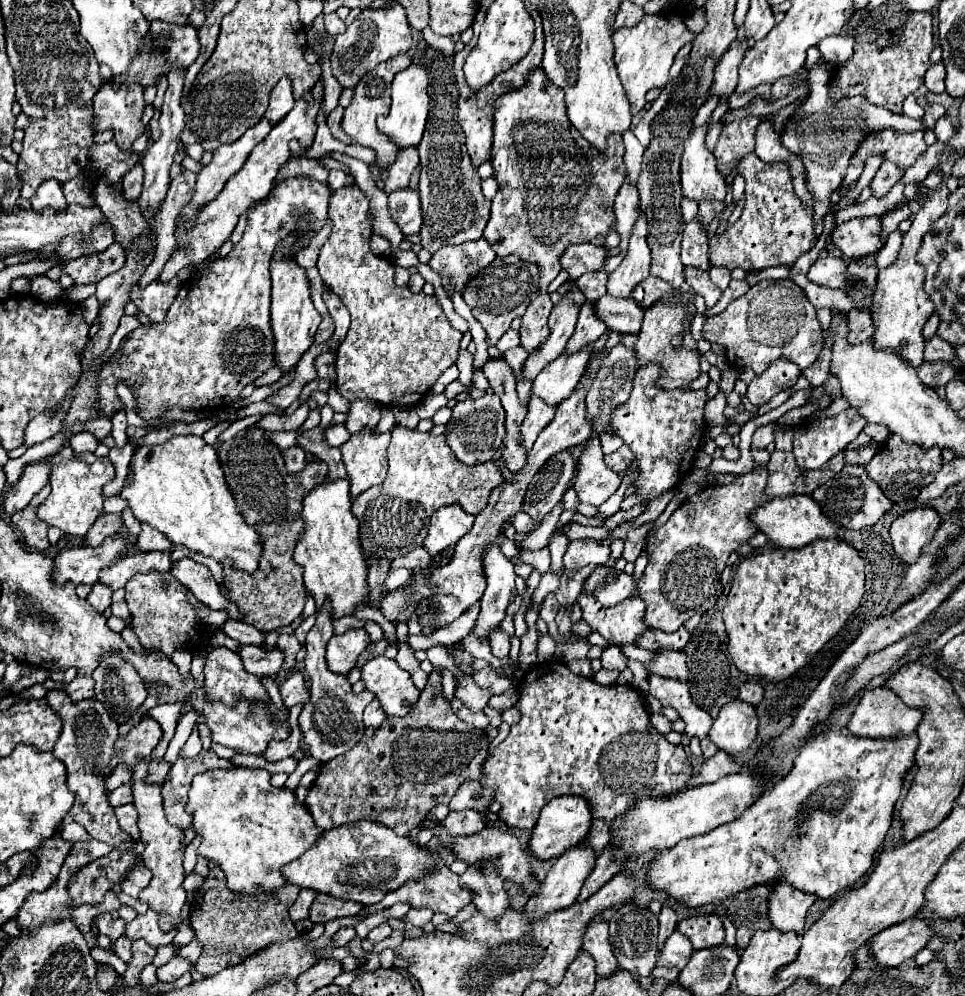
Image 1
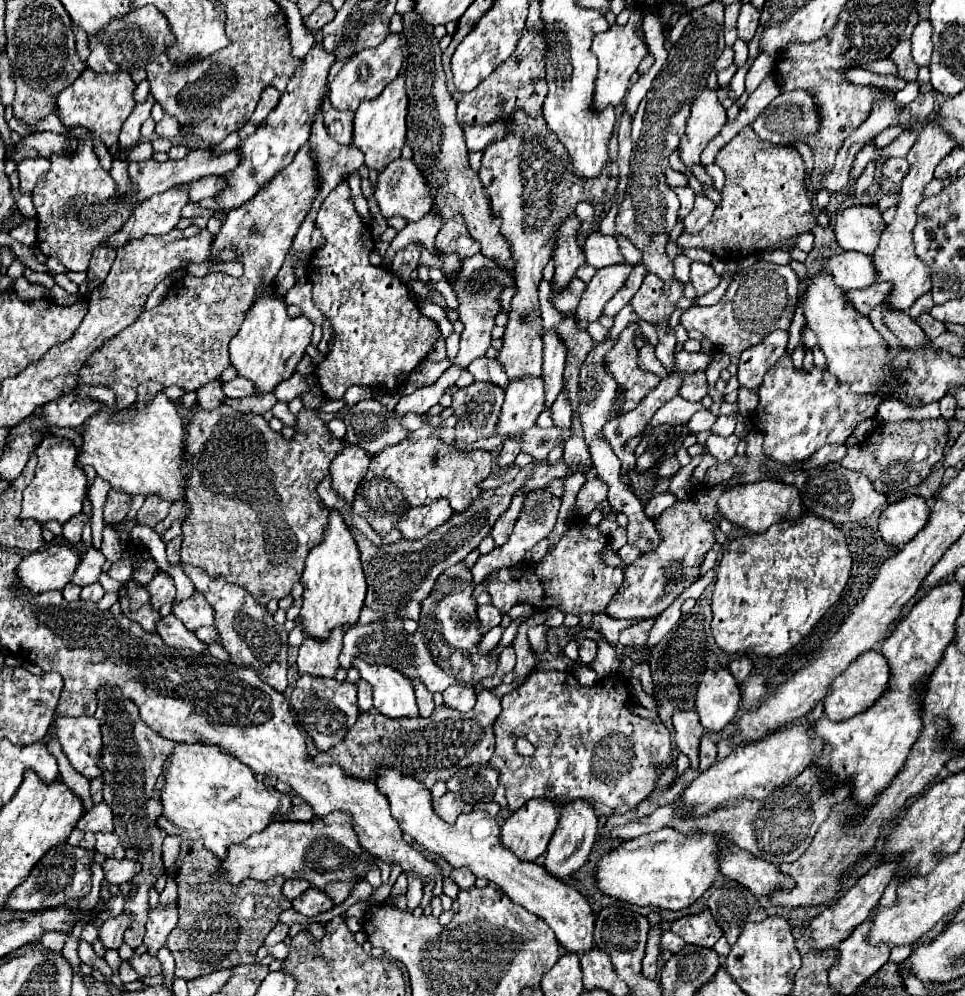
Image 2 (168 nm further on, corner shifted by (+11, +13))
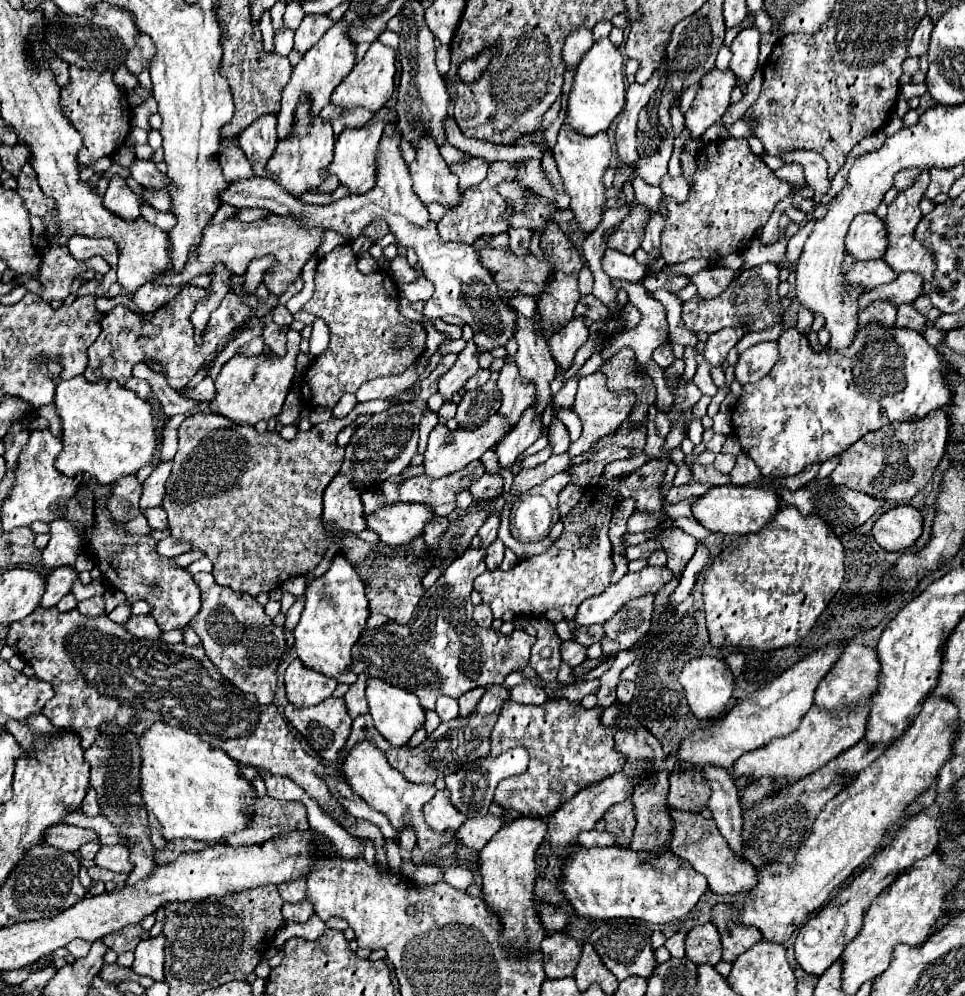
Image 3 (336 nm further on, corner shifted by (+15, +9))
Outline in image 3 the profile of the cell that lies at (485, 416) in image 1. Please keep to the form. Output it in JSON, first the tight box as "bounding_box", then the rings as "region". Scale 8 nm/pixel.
{"bounding_box":[456,372,500,426],"region":[[[492,372],[492,378],[476,390],[468,390],[456,410],[456,422],[460,426],[480,426],[488,416],[492,416],[500,408],[500,394],[496,388],[498,374]]]}

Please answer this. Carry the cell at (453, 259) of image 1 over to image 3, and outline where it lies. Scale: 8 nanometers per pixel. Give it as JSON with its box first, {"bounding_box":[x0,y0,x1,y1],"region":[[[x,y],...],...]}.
{"bounding_box":[438,162,514,244],"region":[[[494,162],[488,168],[487,176],[478,186],[472,186],[470,190],[464,192],[460,208],[448,210],[448,214],[438,222],[438,232],[442,240],[448,242],[464,242],[464,244],[474,244],[474,240],[480,234],[498,234],[508,230],[508,224],[504,222],[504,200],[502,196],[496,192],[496,184],[500,184],[500,180],[512,180],[514,178],[514,168],[508,162]]]}

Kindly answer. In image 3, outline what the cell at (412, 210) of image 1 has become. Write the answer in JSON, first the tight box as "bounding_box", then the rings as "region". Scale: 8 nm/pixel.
{"bounding_box":[410,136,462,208],"region":[[[424,136],[416,146],[416,158],[410,164],[410,176],[414,182],[412,188],[424,204],[440,202],[450,208],[460,204],[462,196],[458,192],[458,176],[450,172],[448,164],[440,156],[440,150],[428,136]]]}

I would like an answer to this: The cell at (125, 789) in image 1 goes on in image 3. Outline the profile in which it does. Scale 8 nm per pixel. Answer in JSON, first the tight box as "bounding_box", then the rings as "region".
{"bounding_box":[82,786,100,816],"region":[[[90,786],[88,788],[88,794],[84,798],[84,804],[82,804],[82,812],[86,816],[98,816],[100,810],[98,810],[98,802],[96,802],[96,790]]]}

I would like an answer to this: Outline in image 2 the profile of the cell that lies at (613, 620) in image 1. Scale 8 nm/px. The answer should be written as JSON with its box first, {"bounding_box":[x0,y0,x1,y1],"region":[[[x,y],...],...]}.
{"bounding_box":[486,520,624,614],"region":[[[576,520],[566,534],[560,538],[560,542],[546,552],[546,556],[540,562],[534,564],[522,564],[520,576],[514,578],[510,568],[500,568],[498,572],[492,572],[486,580],[486,590],[492,596],[492,604],[506,614],[516,604],[530,604],[538,610],[558,608],[564,614],[600,614],[608,606],[608,600],[614,596],[614,592],[620,588],[624,570],[608,566],[602,560],[602,552],[608,548],[608,536],[600,532],[598,526],[590,526],[586,520]]]}

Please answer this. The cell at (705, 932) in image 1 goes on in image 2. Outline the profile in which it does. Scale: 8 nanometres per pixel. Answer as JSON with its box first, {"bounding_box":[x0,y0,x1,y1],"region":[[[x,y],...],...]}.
{"bounding_box":[672,910,722,948],"region":[[[708,910],[694,916],[678,918],[672,924],[672,932],[684,938],[686,944],[696,944],[700,948],[714,948],[714,944],[722,936],[720,926],[716,924],[716,920]]]}

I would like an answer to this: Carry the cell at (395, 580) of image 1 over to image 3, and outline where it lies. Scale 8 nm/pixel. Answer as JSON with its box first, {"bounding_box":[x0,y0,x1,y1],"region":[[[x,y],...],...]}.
{"bounding_box":[294,554,370,682],"region":[[[336,554],[332,558],[332,566],[320,578],[308,582],[304,598],[306,604],[294,630],[294,648],[298,658],[312,670],[334,676],[340,682],[348,682],[346,670],[352,664],[352,644],[358,640],[366,618],[370,616],[364,582],[356,568],[342,554]]]}

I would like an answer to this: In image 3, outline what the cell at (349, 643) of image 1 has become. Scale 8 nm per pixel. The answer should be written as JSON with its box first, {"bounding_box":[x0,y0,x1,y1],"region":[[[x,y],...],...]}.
{"bounding_box":[286,660,338,706],"region":[[[292,660],[286,668],[286,694],[294,706],[314,706],[332,696],[338,680],[332,676],[324,676],[320,672],[312,672],[312,668],[304,668],[300,660]]]}

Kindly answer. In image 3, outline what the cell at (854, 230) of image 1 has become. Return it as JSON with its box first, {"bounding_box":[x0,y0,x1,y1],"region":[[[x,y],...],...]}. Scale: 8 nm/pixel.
{"bounding_box":[846,212,886,260],"region":[[[874,212],[860,214],[852,220],[846,234],[846,254],[854,260],[876,260],[884,256],[886,246],[884,222]]]}

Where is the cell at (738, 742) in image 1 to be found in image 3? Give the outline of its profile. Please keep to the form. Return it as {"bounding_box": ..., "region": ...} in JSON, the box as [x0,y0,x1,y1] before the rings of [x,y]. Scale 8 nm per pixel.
{"bounding_box":[680,658,734,720],"region":[[[694,658],[680,672],[688,706],[698,720],[714,720],[720,716],[734,690],[734,676],[724,660]]]}

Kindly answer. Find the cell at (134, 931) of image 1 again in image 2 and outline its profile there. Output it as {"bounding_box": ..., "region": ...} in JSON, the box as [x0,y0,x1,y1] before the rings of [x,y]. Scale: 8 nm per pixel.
{"bounding_box":[98,914,130,950],"region":[[[120,914],[116,918],[108,918],[104,924],[100,924],[98,928],[98,938],[102,942],[102,946],[108,950],[118,950],[122,946],[122,936],[126,932],[126,928],[130,926],[130,918]]]}

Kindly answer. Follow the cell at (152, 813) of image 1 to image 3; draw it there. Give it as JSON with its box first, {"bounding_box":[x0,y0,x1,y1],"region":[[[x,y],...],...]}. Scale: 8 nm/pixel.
{"bounding_box":[132,934,166,980],"region":[[[164,934],[146,938],[144,942],[140,942],[138,948],[134,950],[136,960],[132,964],[132,970],[136,974],[146,974],[146,976],[152,976],[154,980],[162,980],[164,978],[164,946],[166,946]]]}

